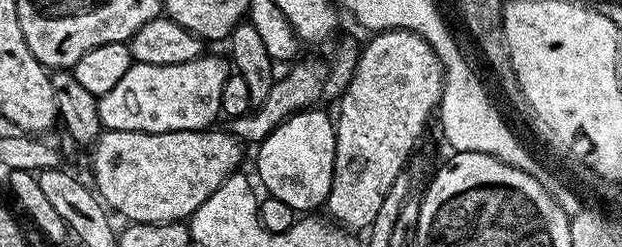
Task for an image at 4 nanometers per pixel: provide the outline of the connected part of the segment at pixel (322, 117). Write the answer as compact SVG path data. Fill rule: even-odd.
M307 109L305 111L297 111L294 116L290 119L285 119L280 126L275 129L267 139L263 140L260 146L257 148L258 151L258 179L257 182L263 183L266 186L265 194L271 199L279 199L284 201L284 205L292 205L292 209L295 213L314 213L317 207L321 208L325 204L326 199L330 196L330 190L332 189L332 177L334 176L334 158L336 157L336 133L334 132L336 123L333 118L330 119L325 115L325 110L322 109Z

